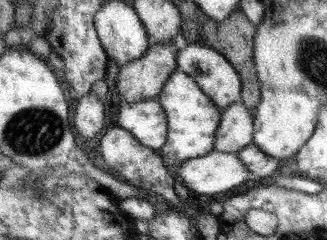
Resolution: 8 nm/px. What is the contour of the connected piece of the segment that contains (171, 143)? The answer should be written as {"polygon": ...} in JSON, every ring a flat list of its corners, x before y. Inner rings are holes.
{"polygon":[[174,70,170,74,156,100,167,116,166,142,156,152,164,160,164,166,168,168,171,175,176,177,184,161,207,156,214,151,216,129,222,110,196,85,193,77,180,70]]}

